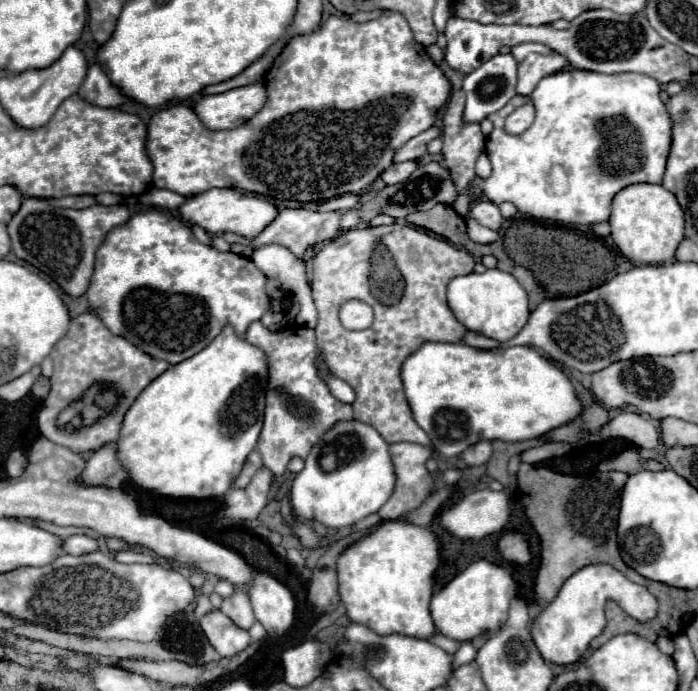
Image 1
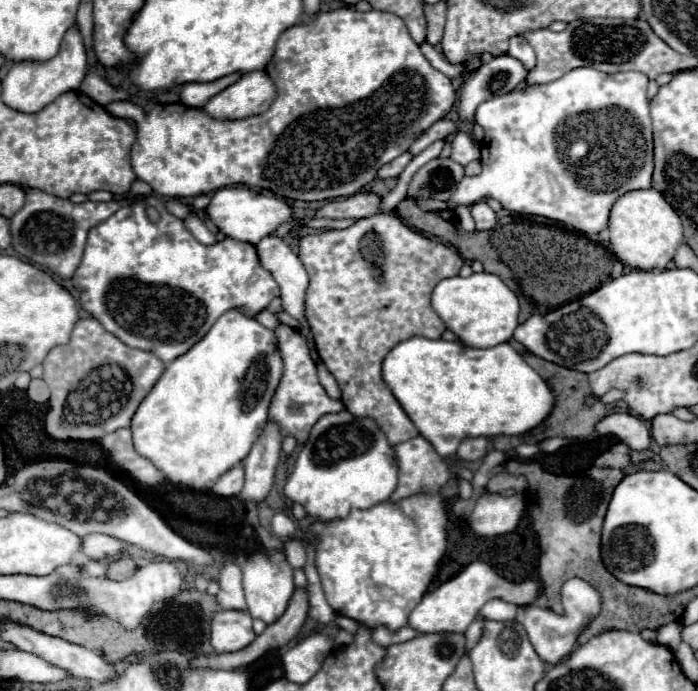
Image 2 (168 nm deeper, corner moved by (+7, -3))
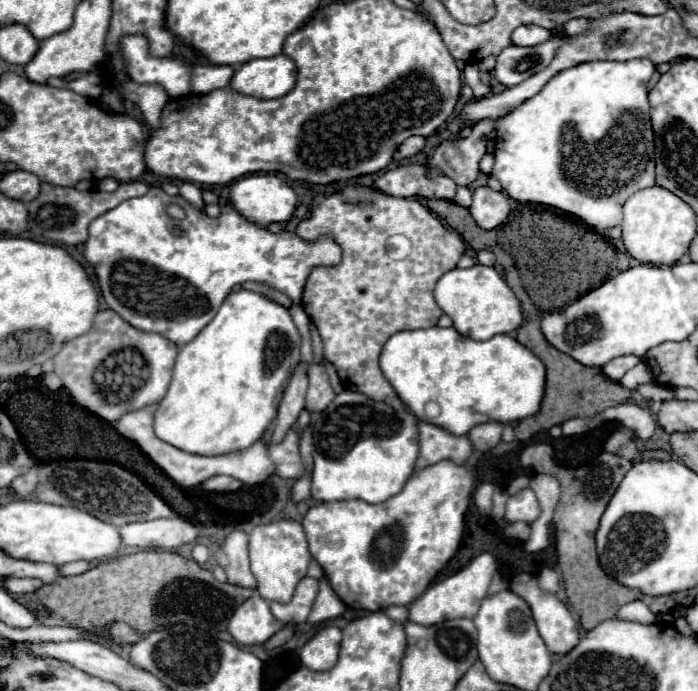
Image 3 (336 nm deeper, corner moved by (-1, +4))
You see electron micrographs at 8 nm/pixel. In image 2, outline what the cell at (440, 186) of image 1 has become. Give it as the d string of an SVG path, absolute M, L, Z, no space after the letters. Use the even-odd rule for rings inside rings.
M433 159L423 165L411 179L407 199L439 199L447 201L463 179L463 165L451 159Z

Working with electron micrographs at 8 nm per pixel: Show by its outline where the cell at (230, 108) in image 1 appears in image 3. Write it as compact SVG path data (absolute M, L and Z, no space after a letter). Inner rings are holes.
M271 56L271 58L255 58L245 62L233 76L231 88L249 94L255 98L281 98L285 96L297 80L295 62L285 56Z

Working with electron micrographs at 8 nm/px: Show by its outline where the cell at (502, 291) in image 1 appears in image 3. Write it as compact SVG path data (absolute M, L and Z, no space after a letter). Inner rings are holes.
M475 264L471 268L453 268L435 284L435 302L453 320L453 328L471 340L489 340L495 334L507 334L521 326L523 314L519 300L503 282L495 268Z

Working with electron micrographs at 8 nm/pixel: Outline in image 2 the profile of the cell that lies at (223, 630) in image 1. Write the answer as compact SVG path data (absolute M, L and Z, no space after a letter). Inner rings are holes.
M217 611L211 617L211 645L215 653L231 653L255 639L251 615L245 611Z

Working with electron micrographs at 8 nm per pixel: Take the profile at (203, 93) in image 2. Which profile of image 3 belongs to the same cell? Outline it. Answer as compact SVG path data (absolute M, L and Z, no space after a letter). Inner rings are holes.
M205 64L205 66L197 66L193 70L193 92L195 94L207 94L219 88L229 86L229 80L233 76L233 68L231 66L213 66L213 64Z

